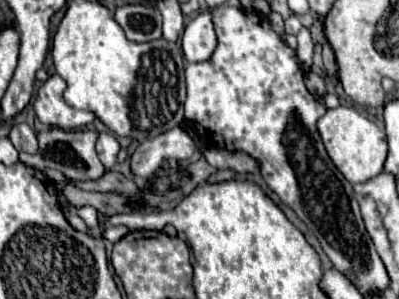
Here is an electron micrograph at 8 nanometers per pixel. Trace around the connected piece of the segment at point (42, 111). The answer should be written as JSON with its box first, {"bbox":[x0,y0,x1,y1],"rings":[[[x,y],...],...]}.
{"bbox":[34,75,96,129],"rings":[[[50,75],[36,91],[34,97],[34,113],[36,117],[50,127],[60,129],[76,129],[92,123],[96,117],[90,111],[74,109],[64,101],[66,81],[60,75]]]}

